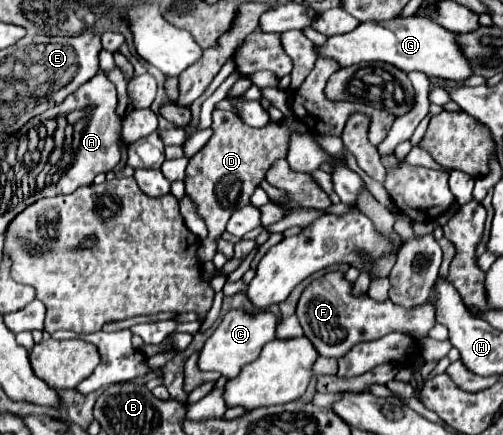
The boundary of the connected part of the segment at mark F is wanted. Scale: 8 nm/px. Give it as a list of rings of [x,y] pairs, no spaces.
[[[333,272],[311,282],[305,288],[297,304],[297,318],[303,326],[305,336],[313,342],[315,350],[321,356],[341,358],[355,344],[377,340],[389,332],[411,332],[419,340],[425,338],[435,324],[435,308],[431,304],[423,304],[413,310],[403,310],[403,306],[397,306],[389,300],[375,302],[369,296],[355,298],[351,294],[351,282],[347,282],[343,274]]]

